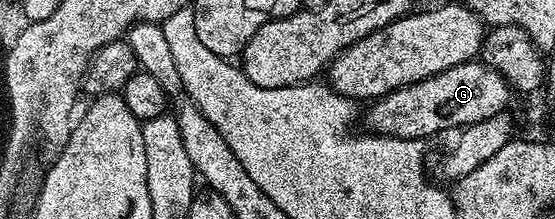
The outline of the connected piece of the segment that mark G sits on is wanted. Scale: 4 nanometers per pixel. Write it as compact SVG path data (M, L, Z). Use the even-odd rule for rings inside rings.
M478 59L466 60L449 70L441 70L441 74L380 96L368 107L371 109L367 112L366 131L376 136L426 141L427 136L450 128L462 130L473 122L485 122L485 118L493 118L493 114L508 111L511 96L511 85L497 70Z

